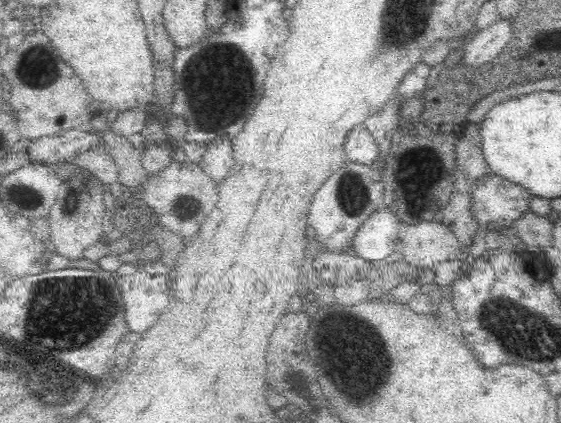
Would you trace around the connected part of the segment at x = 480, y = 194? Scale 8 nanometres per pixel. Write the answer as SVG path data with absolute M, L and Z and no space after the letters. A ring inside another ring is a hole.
M498 175L482 178L471 189L471 213L490 229L508 229L520 213L528 212L528 190Z

